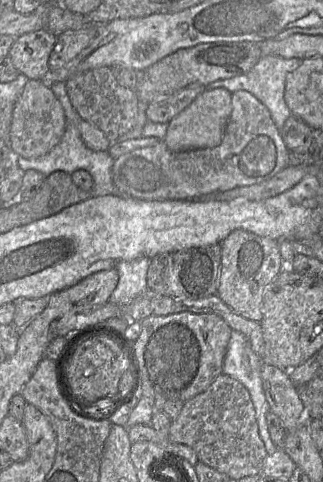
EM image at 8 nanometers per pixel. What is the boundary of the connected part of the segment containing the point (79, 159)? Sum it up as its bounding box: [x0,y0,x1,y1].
[17,82,118,197]

